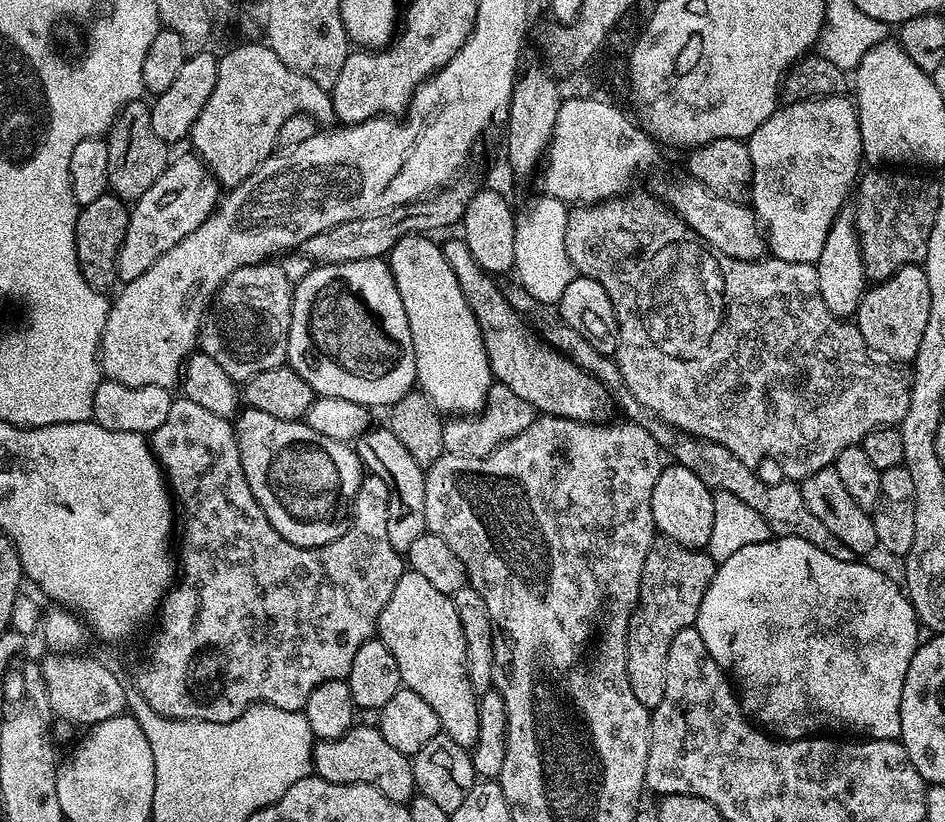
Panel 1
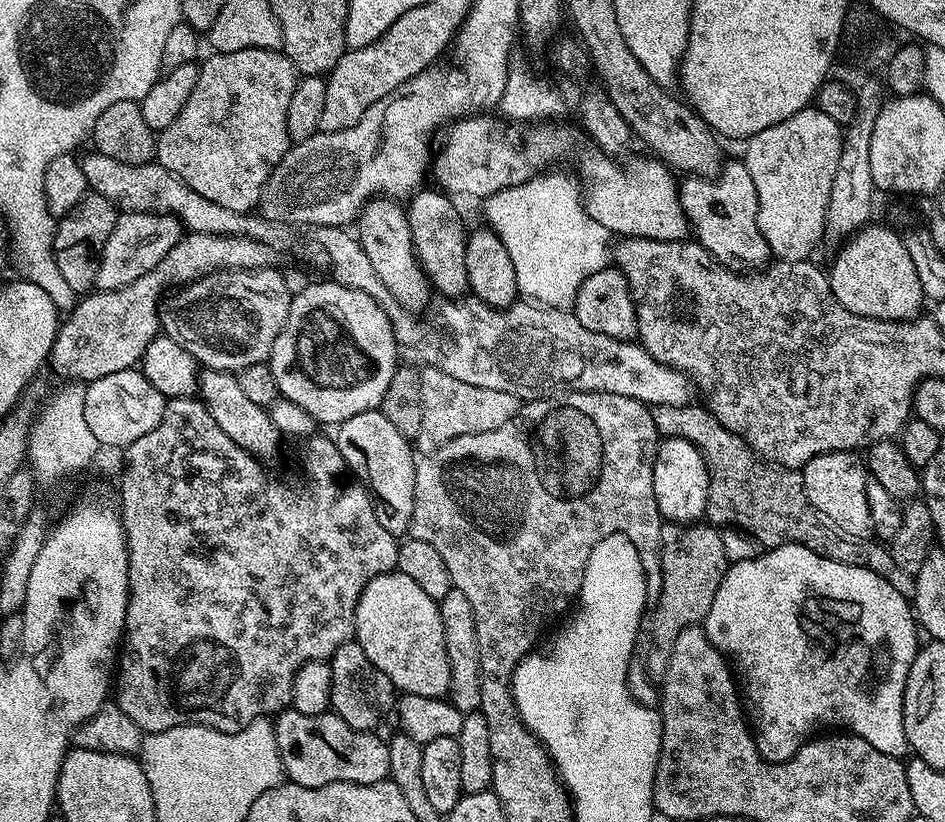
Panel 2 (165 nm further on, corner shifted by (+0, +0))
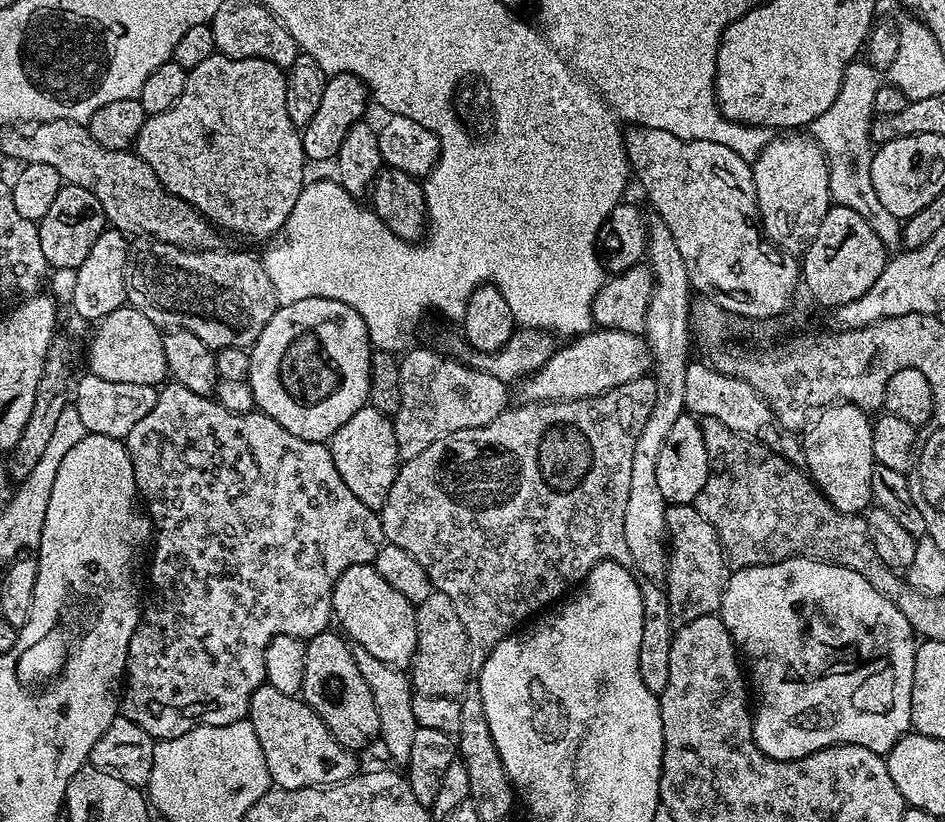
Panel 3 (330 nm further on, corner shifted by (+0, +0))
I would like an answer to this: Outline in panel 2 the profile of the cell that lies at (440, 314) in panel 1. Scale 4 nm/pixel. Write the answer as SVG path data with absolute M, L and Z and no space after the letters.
M373 198L364 205L358 217L358 225L360 224L360 232L358 231L358 239L362 250L366 250L366 258L370 258L370 266L374 266L374 271L378 274L378 278L382 278L382 286L386 286L389 297L397 300L403 308L407 308L409 312L419 313L420 308L424 307L428 302L428 292L430 293L430 285L428 279L424 277L424 272L420 269L420 264L416 260L414 254L414 246L410 238L410 224L408 222L408 213L403 207L400 208L395 199L392 198Z

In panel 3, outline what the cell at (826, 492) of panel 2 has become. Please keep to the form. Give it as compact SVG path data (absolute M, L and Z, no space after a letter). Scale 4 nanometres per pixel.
M833 404L811 421L804 434L803 467L816 489L840 512L863 513L873 503L870 474L877 464L869 413L853 404Z

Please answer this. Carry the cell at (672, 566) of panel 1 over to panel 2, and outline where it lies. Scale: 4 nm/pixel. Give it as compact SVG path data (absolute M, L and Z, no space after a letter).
M664 522L660 525L660 573L662 574L662 590L654 602L656 608L652 612L652 621L647 621L648 653L644 656L643 671L647 672L649 680L663 681L670 654L674 650L674 638L682 634L682 630L699 625L706 618L710 605L714 602L714 594L718 594L718 586L722 586L722 578L728 572L730 565L726 558L726 550L722 550L720 532L707 522L694 524L673 524Z

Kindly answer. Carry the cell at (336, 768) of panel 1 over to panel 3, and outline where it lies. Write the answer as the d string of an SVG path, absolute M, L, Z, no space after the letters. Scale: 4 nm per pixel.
M266 682L258 686L258 690L250 698L247 720L254 726L254 734L258 734L258 746L262 750L262 758L266 758L266 767L269 771L271 783L278 788L298 790L299 788L318 788L326 784L337 784L357 775L357 753L350 748L344 748L336 741L334 734L314 714L314 710L300 696L282 694L282 690L274 690Z

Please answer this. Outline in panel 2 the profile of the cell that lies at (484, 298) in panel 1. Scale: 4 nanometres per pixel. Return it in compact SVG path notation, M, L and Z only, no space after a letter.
M424 186L412 193L406 200L406 211L410 224L410 238L416 260L429 285L436 288L444 298L460 298L468 292L466 278L466 242L468 232L464 220L456 209L453 197L432 186Z

